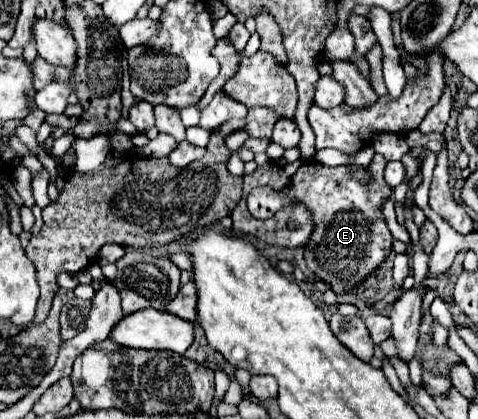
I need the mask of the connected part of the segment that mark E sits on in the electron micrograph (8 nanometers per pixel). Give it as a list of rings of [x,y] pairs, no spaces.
[[[374,155],[368,165],[374,173],[374,183],[370,187],[354,181],[348,167],[326,167],[318,161],[302,163],[290,179],[290,205],[306,205],[314,221],[312,235],[304,245],[306,265],[338,297],[358,287],[388,259],[392,251],[392,235],[380,213],[380,201],[392,193],[392,187],[384,181],[384,167],[386,159]]]

